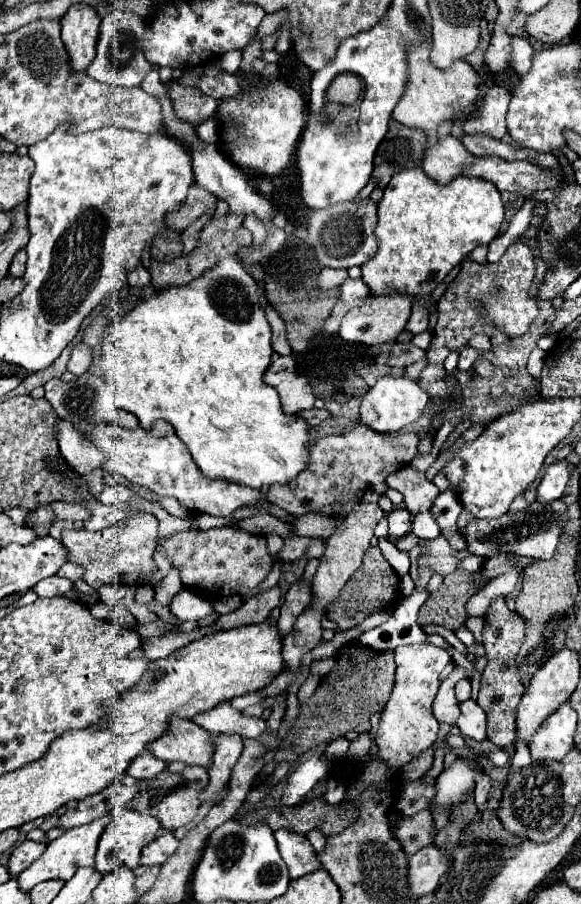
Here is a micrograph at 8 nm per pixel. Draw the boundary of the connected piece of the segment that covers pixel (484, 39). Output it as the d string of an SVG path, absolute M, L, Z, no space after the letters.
M483 20L483 22L481 22L481 40L479 40L479 46L475 48L475 52L471 52L471 54L467 54L467 56L463 58L463 60L465 60L465 62L469 62L475 70L483 68L483 54L485 54L487 46L489 46L489 38L491 38L491 34L489 34L487 22Z

